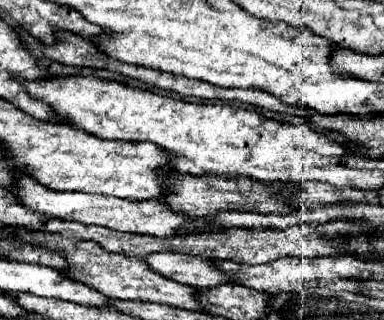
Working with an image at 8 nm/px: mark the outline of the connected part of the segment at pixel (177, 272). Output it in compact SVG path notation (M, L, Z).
M155 253L145 255L143 261L159 271L159 275L167 275L167 279L175 279L177 283L187 283L193 287L215 287L221 283L229 283L229 279L217 271L211 259L193 257L193 255L179 255L179 253Z

